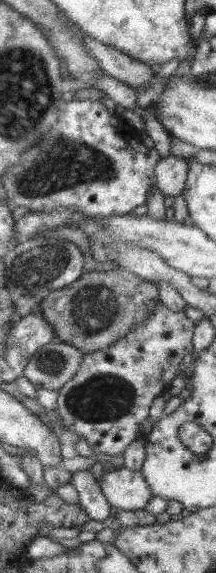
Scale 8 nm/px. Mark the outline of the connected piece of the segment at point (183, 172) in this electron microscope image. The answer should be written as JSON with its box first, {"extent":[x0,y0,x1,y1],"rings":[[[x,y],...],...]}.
{"extent":[153,155,188,196],"rings":[[[169,155],[160,158],[153,169],[154,184],[157,190],[164,196],[177,196],[181,194],[185,186],[187,176],[186,162],[188,159]]]}

